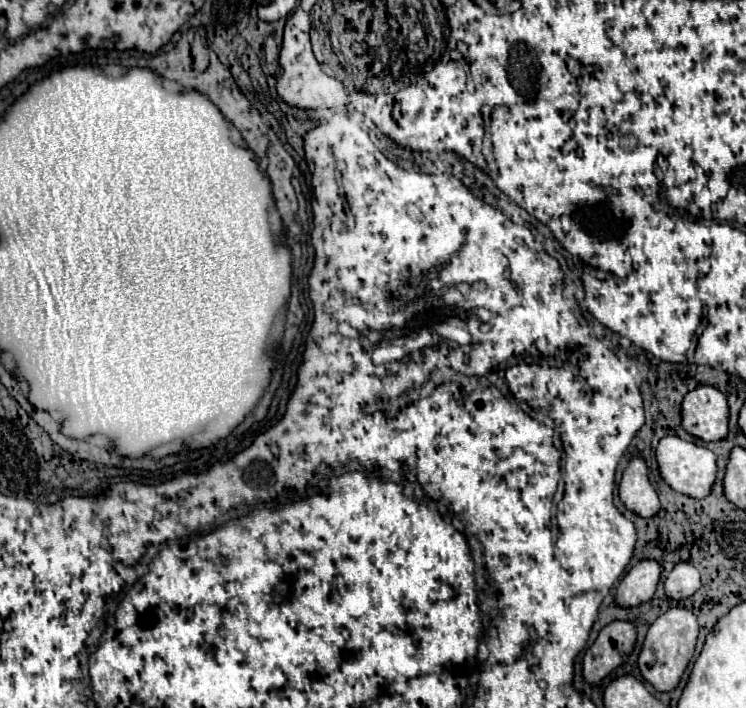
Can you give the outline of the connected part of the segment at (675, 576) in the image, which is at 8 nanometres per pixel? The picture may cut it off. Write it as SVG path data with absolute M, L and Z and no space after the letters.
M680 562L674 566L674 570L668 574L668 578L664 580L664 590L666 596L672 600L686 600L690 598L696 590L700 588L700 574L698 570L688 564L688 562Z

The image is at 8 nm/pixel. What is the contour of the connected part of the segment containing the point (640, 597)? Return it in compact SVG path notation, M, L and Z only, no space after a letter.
M656 560L638 562L620 582L616 592L616 604L630 608L650 600L658 588L662 576L662 564Z

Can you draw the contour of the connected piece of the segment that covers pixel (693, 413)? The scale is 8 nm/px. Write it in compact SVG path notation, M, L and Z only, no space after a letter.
M698 386L684 396L682 426L686 432L706 440L718 442L728 436L730 408L726 396L714 386Z

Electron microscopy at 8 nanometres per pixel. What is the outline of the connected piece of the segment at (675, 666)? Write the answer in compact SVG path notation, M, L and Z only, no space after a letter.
M670 608L666 614L658 616L654 624L650 626L644 646L640 650L640 656L638 656L638 668L642 676L658 692L672 692L680 684L680 678L694 656L698 630L700 630L700 624L698 624L696 614L686 608Z

